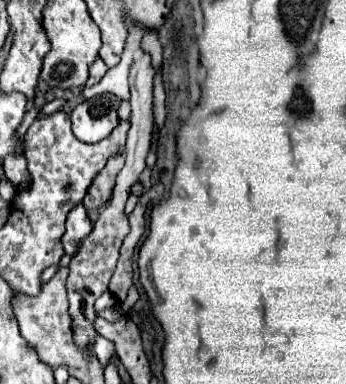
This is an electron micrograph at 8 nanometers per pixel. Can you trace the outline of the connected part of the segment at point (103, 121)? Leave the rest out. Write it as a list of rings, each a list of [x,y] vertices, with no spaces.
[[[105,92],[99,96],[93,96],[85,102],[81,102],[73,112],[71,112],[71,122],[73,122],[73,134],[89,144],[95,144],[109,136],[113,128],[119,124],[119,106],[121,98]]]

